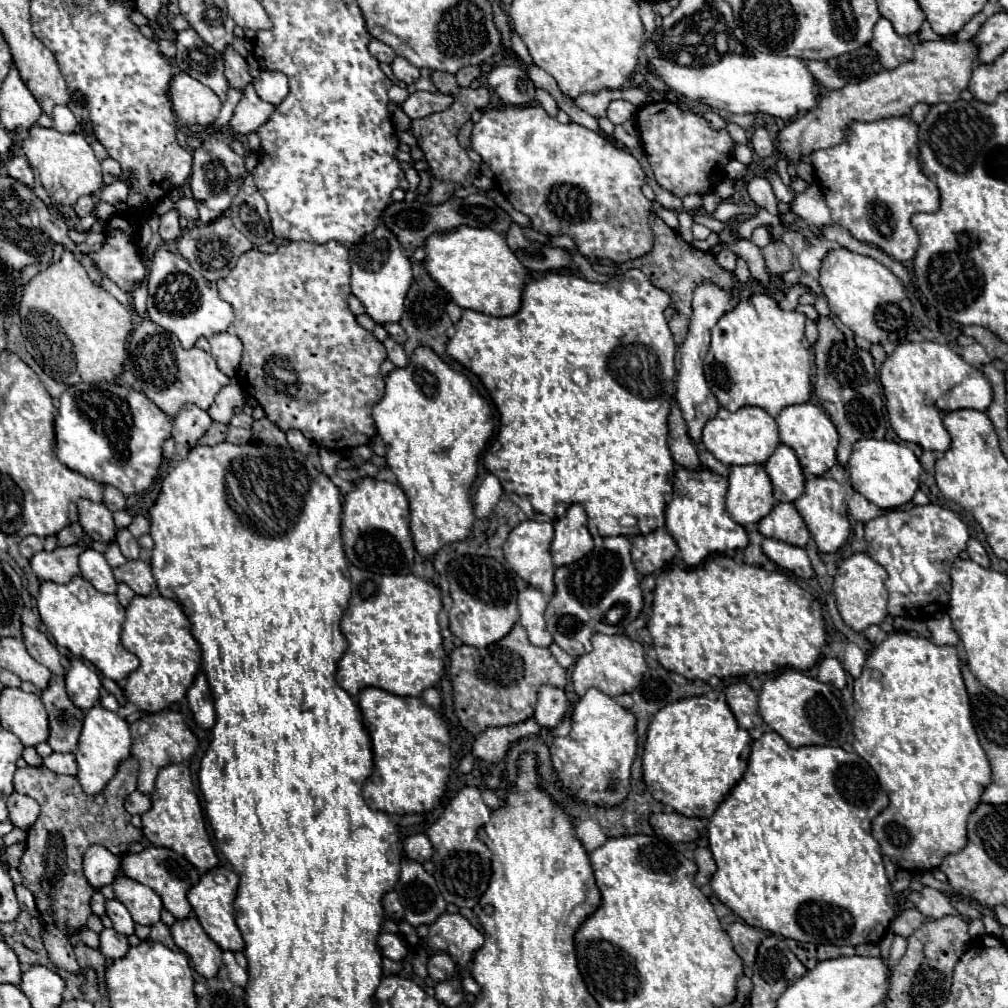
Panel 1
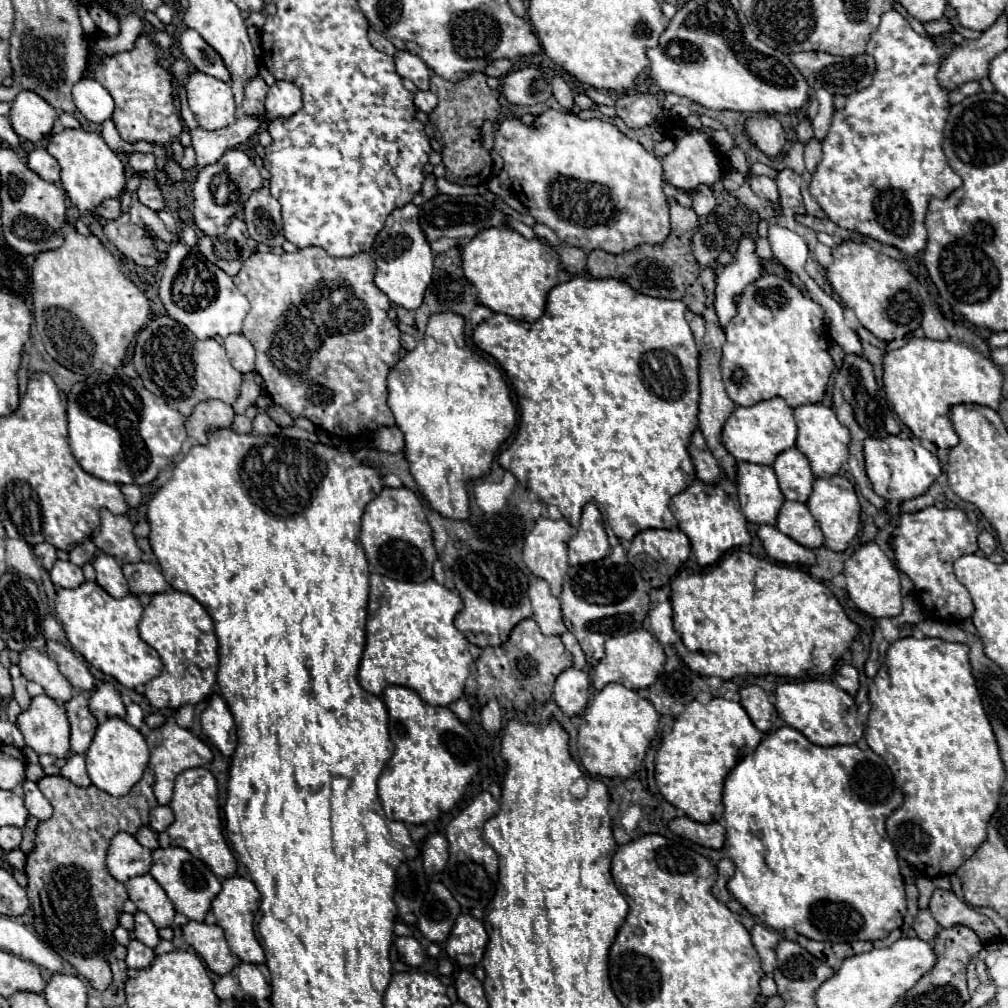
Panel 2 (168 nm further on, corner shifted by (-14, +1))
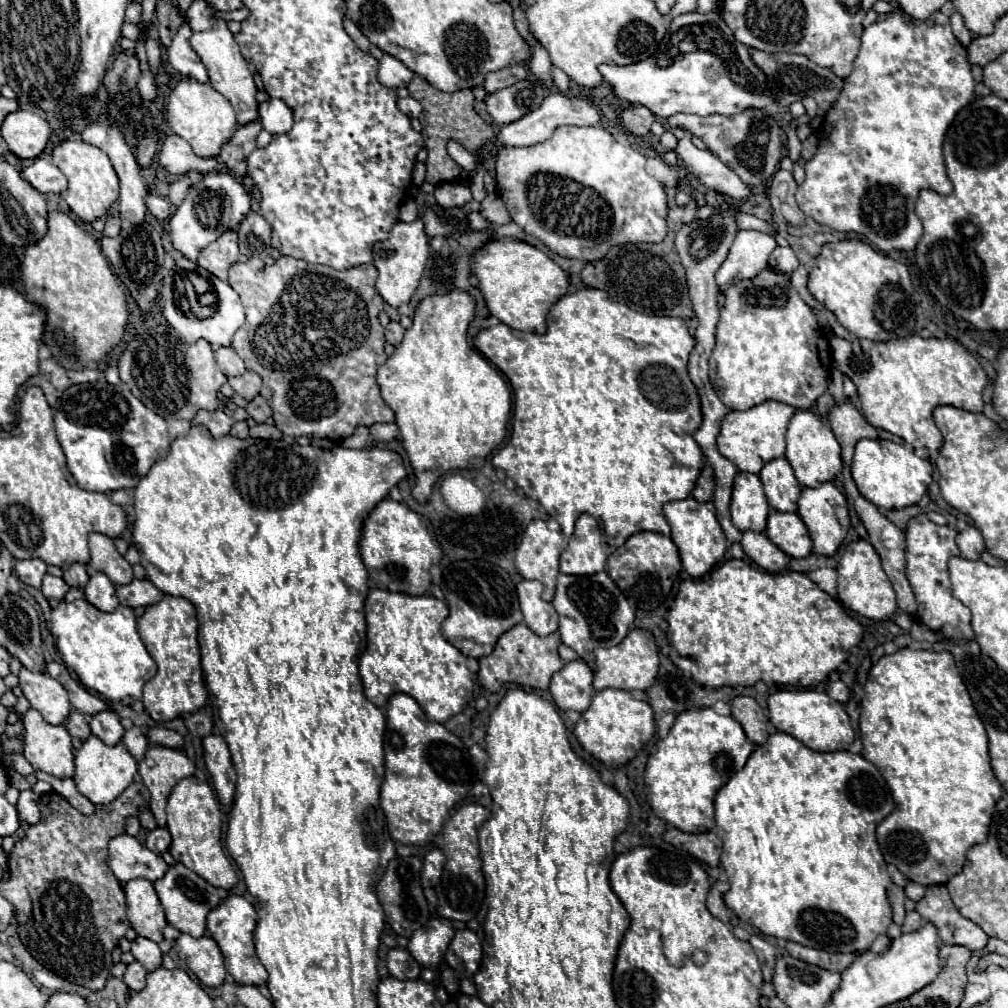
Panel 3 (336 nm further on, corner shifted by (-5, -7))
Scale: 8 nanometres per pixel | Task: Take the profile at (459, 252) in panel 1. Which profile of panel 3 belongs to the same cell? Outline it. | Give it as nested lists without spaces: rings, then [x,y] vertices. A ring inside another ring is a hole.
[[[495,239],[485,243],[473,257],[473,273],[479,279],[479,289],[487,301],[487,307],[493,317],[511,329],[527,333],[545,333],[545,317],[559,301],[559,297],[569,293],[569,275],[541,249],[521,243],[521,241],[503,241]]]

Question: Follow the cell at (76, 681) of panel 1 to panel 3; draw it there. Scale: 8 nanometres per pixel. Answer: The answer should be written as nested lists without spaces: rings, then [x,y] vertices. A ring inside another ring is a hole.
[[[101,711],[93,715],[89,725],[93,735],[99,737],[105,745],[117,745],[123,739],[123,727],[119,723],[119,717],[113,711]]]

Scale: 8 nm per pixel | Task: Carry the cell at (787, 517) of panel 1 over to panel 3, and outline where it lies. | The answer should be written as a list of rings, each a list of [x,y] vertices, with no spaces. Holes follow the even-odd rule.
[[[771,511],[765,535],[789,557],[807,557],[811,553],[811,537],[797,513]]]

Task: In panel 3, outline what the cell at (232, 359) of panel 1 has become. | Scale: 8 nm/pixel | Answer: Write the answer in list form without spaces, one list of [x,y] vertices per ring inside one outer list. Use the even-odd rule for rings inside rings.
[[[221,347],[221,349],[215,353],[215,361],[217,361],[219,369],[221,369],[227,377],[239,377],[239,375],[243,375],[243,371],[245,371],[243,359],[241,359],[231,347]]]

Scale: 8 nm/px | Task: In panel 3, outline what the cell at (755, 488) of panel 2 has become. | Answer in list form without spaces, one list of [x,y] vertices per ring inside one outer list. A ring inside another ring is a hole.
[[[737,473],[731,495],[731,521],[739,531],[765,531],[769,503],[761,479],[753,473]]]

